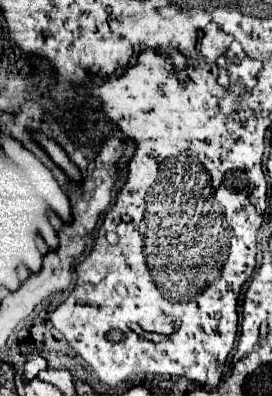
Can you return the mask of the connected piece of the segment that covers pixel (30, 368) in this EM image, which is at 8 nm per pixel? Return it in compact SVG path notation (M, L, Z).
M30 353L30 355L26 357L24 373L26 373L26 377L28 377L28 379L34 379L34 377L38 375L38 371L42 371L44 367L48 367L46 359L44 359L42 355L38 355L38 353Z

